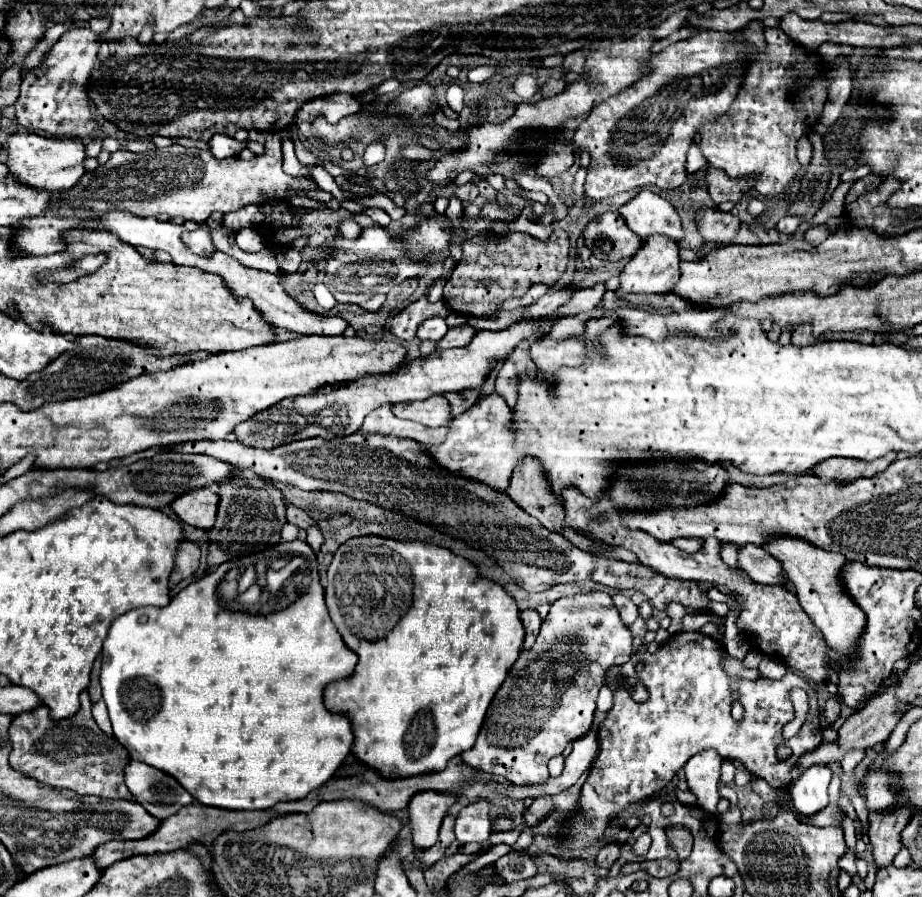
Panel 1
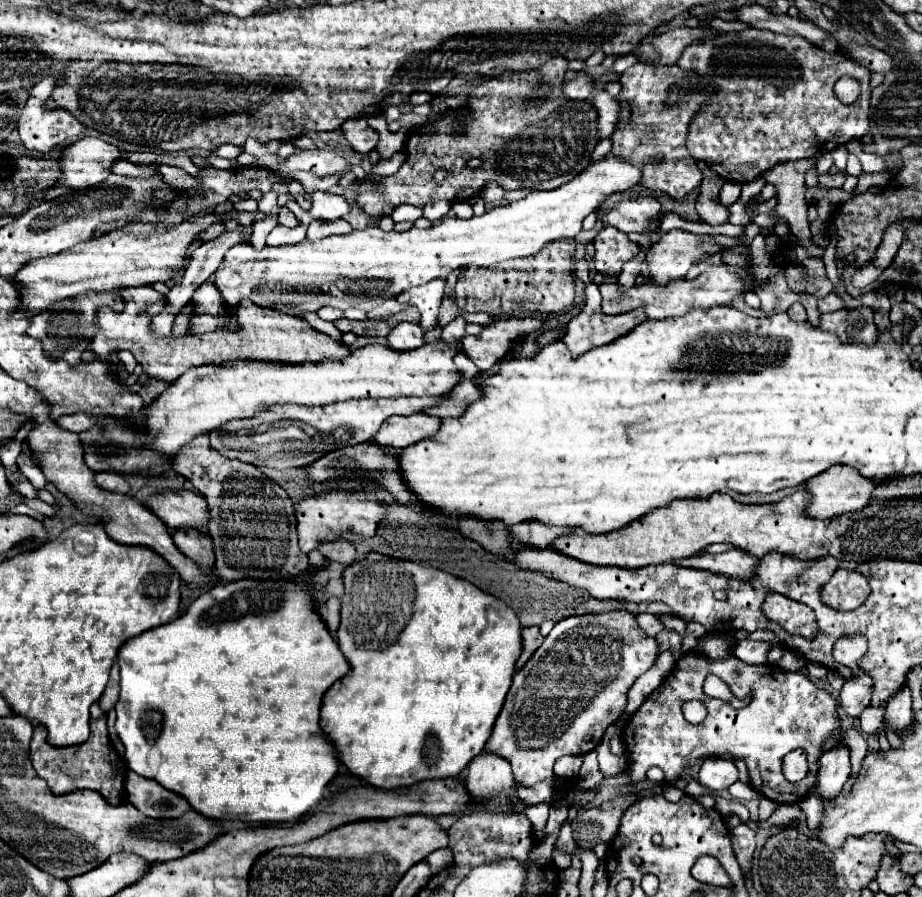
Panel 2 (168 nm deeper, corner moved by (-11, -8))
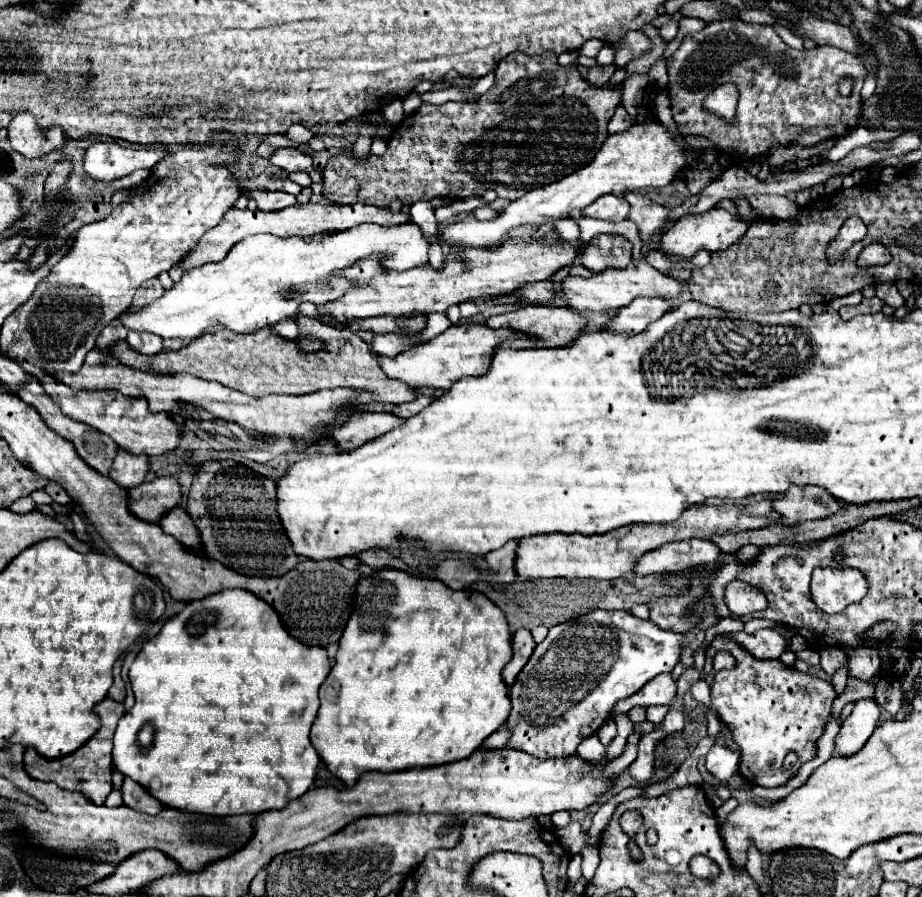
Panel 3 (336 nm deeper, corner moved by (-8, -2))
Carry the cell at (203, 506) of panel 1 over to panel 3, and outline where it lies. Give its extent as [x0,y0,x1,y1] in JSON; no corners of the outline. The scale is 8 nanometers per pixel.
[129,477,181,523]

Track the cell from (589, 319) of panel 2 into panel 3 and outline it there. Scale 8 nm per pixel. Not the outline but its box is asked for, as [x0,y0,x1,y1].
[603,297,671,335]

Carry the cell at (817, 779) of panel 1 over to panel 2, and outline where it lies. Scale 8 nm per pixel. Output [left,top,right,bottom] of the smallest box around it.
[816,743,850,799]

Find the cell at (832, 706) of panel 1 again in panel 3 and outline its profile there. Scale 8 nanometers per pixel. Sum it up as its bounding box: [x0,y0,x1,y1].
[849,649,879,683]

